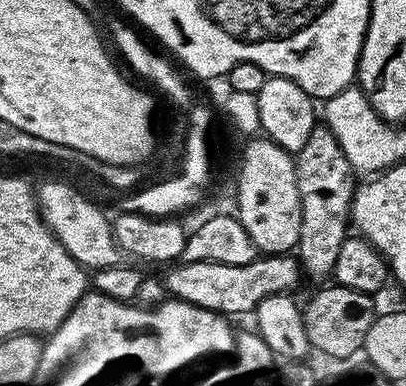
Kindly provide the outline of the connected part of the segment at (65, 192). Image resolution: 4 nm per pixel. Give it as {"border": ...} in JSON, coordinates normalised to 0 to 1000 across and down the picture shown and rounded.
{"border":[[[116,469],[94,482],[91,528],[106,575],[180,674],[224,702],[296,684],[298,648],[283,624],[276,575],[209,503],[155,469]]]}

